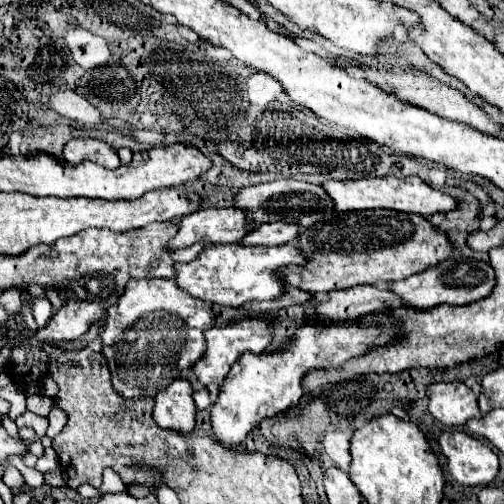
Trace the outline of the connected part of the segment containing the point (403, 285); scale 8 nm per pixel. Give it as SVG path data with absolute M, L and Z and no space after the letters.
M454 255L432 269L426 269L422 273L408 277L408 279L392 283L390 291L394 291L410 307L430 309L430 307L436 307L442 303L466 305L466 303L474 303L478 299L484 299L494 289L494 283L496 283L496 275L494 275L494 269L490 263L486 263L482 259L474 259L474 257Z

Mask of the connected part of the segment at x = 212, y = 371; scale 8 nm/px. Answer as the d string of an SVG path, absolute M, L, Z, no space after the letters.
M246 317L246 319L238 319L234 323L228 323L224 327L216 327L212 325L206 331L206 351L204 355L198 359L198 363L194 365L194 373L198 377L198 381L202 385L210 385L216 383L220 385L228 371L230 365L244 353L244 351L254 351L254 353L264 353L266 347L272 343L272 333L274 333L274 323L268 319L260 319L260 317Z

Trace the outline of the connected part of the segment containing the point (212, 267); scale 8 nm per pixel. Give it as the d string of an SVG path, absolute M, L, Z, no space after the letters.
M294 243L278 247L260 247L260 245L206 245L202 253L190 263L176 265L176 281L192 297L198 297L208 303L220 303L226 307L240 307L248 301L264 301L282 295L284 281L278 271L290 263L304 265L306 255L296 249Z

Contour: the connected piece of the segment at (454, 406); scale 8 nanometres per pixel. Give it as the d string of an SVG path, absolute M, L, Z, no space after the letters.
M462 381L434 383L430 389L430 413L448 427L464 425L468 419L480 419L476 395Z

